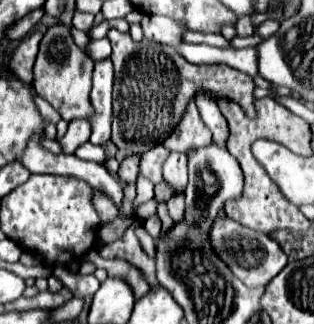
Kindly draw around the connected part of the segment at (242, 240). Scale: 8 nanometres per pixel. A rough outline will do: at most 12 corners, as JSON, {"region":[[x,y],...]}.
{"region":[[214,219],[212,249],[246,287],[286,265],[280,245],[234,219]]}

